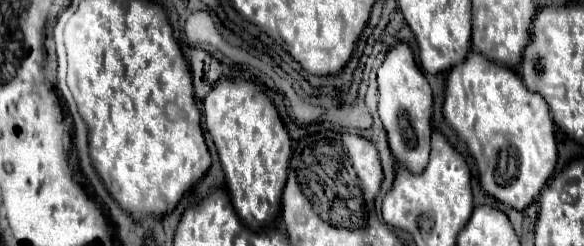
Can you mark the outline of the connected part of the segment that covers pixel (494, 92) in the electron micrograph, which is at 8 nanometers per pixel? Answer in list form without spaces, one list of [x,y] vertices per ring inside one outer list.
[[[473,52],[467,56],[465,62],[455,66],[455,70],[447,76],[445,86],[445,100],[443,100],[443,116],[447,124],[455,130],[455,134],[465,142],[469,154],[475,160],[479,172],[481,190],[505,206],[515,210],[525,210],[553,176],[557,164],[558,152],[555,138],[555,126],[549,112],[547,102],[531,90],[523,86],[523,80],[509,68],[499,66],[481,54]]]

